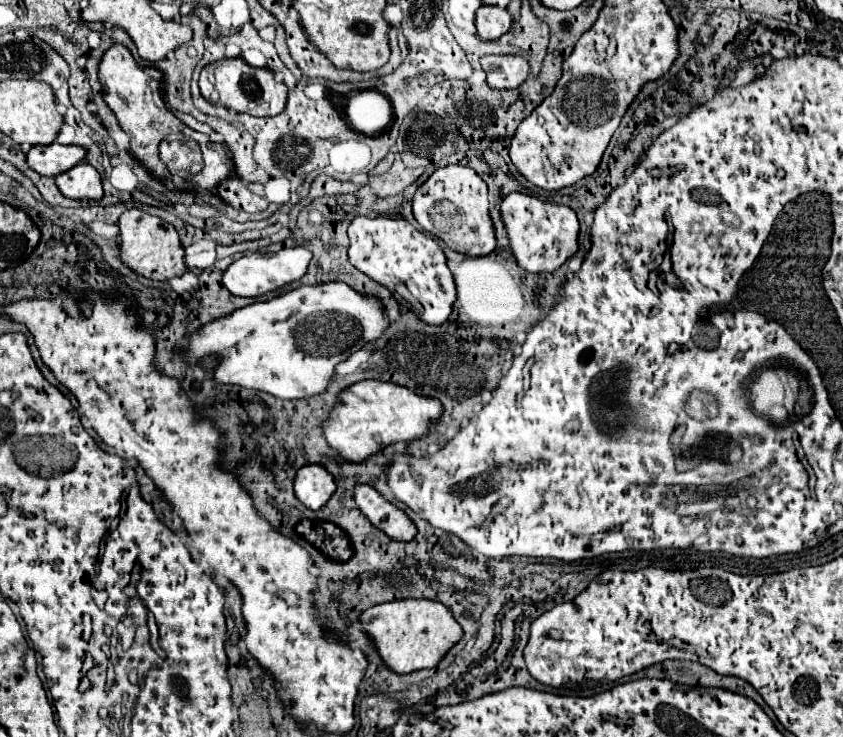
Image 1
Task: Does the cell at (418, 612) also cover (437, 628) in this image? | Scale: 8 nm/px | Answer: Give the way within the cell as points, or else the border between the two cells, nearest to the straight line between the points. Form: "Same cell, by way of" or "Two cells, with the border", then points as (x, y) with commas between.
Same cell, by way of (426, 620)

